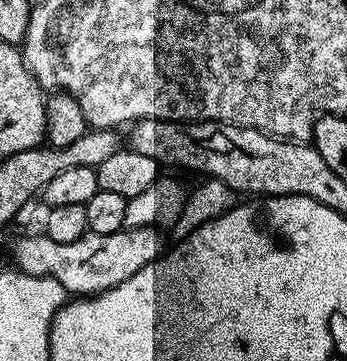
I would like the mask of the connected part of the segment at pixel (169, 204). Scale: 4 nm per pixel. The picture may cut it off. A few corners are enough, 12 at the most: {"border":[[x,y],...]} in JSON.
{"border":[[166,175],[127,200],[127,226],[170,221],[189,237],[234,208],[237,192],[207,178],[191,193]]}

